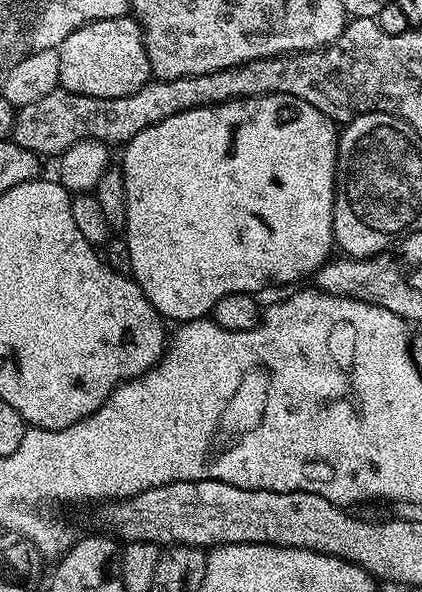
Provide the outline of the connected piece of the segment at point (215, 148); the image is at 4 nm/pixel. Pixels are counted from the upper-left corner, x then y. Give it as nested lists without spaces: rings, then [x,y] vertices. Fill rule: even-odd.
[[[271,94],[270,96],[256,96],[250,100],[232,100],[226,104],[212,104],[210,108],[192,108],[186,112],[175,114],[171,118],[163,118],[163,122],[159,122],[155,126],[147,126],[147,130],[143,130],[139,134],[135,134],[135,138],[131,138],[129,143],[124,145],[125,164],[123,163],[123,171],[125,173],[125,185],[127,186],[127,214],[125,215],[125,227],[123,229],[123,238],[127,242],[127,246],[131,250],[131,273],[132,279],[136,280],[137,285],[143,290],[143,294],[151,302],[151,306],[157,312],[158,316],[166,321],[172,322],[188,322],[191,320],[199,320],[208,317],[213,311],[213,307],[223,298],[227,298],[236,292],[248,292],[257,294],[260,288],[265,288],[269,283],[273,284],[293,284],[296,280],[301,280],[304,276],[312,277],[320,270],[325,261],[330,259],[331,253],[334,251],[335,241],[333,238],[333,194],[337,187],[337,137],[339,128],[334,121],[323,115],[319,110],[315,110],[315,106],[311,106],[307,102],[303,102],[294,96],[284,96],[283,94]]]

